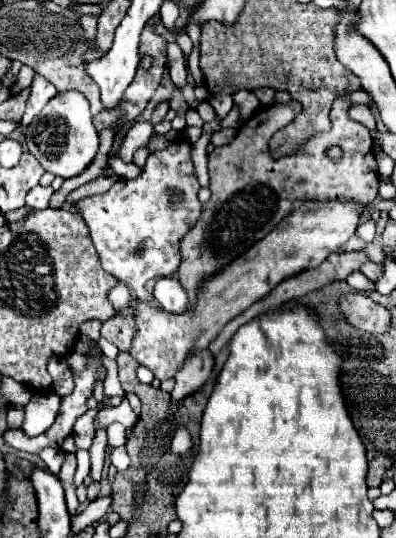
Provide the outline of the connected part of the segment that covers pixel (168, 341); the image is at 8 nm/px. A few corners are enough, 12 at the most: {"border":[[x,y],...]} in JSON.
{"border":[[294,202],[176,316],[138,302],[130,354],[158,380],[282,280],[348,242],[364,206]]}

